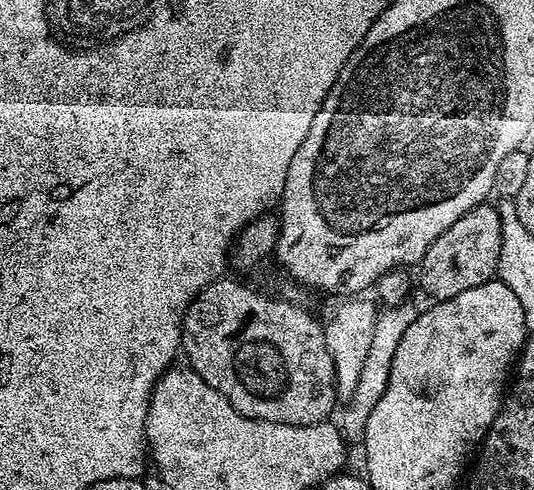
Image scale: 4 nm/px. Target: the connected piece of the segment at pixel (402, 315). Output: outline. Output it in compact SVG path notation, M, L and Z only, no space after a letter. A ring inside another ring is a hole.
M404 301L378 312L376 327L373 329L373 341L370 342L369 353L366 354L365 365L362 366L357 387L354 389L351 399L343 407L341 430L348 440L362 440L369 413L373 413L373 405L377 405L377 401L381 401L381 393L385 393L385 385L389 385L389 369L393 361L393 353L397 353L397 345L401 345L401 337L405 333L405 329L409 329L409 325L413 325L413 321L417 321L421 310L420 304L411 302Z

